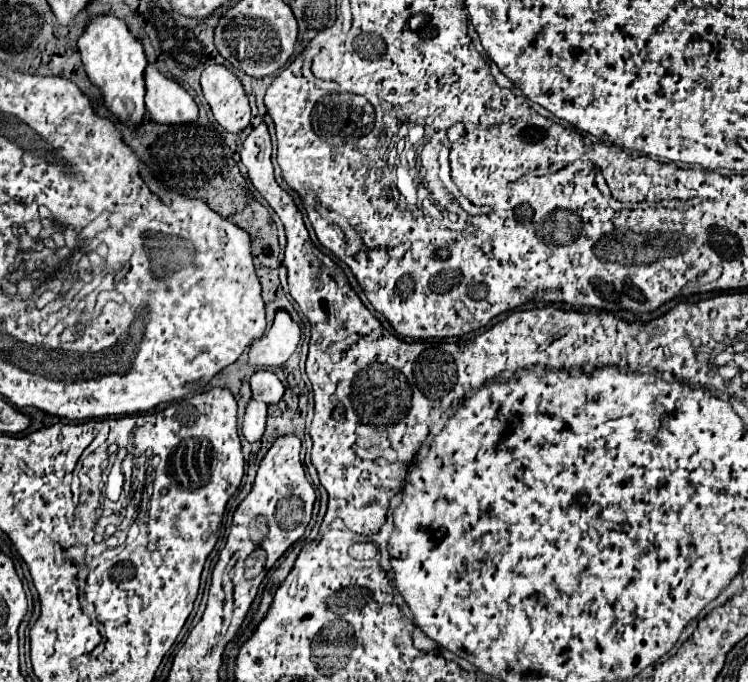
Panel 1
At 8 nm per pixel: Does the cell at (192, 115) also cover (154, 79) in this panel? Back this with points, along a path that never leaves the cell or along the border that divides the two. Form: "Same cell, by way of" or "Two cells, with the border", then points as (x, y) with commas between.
Same cell, by way of (172, 96)

